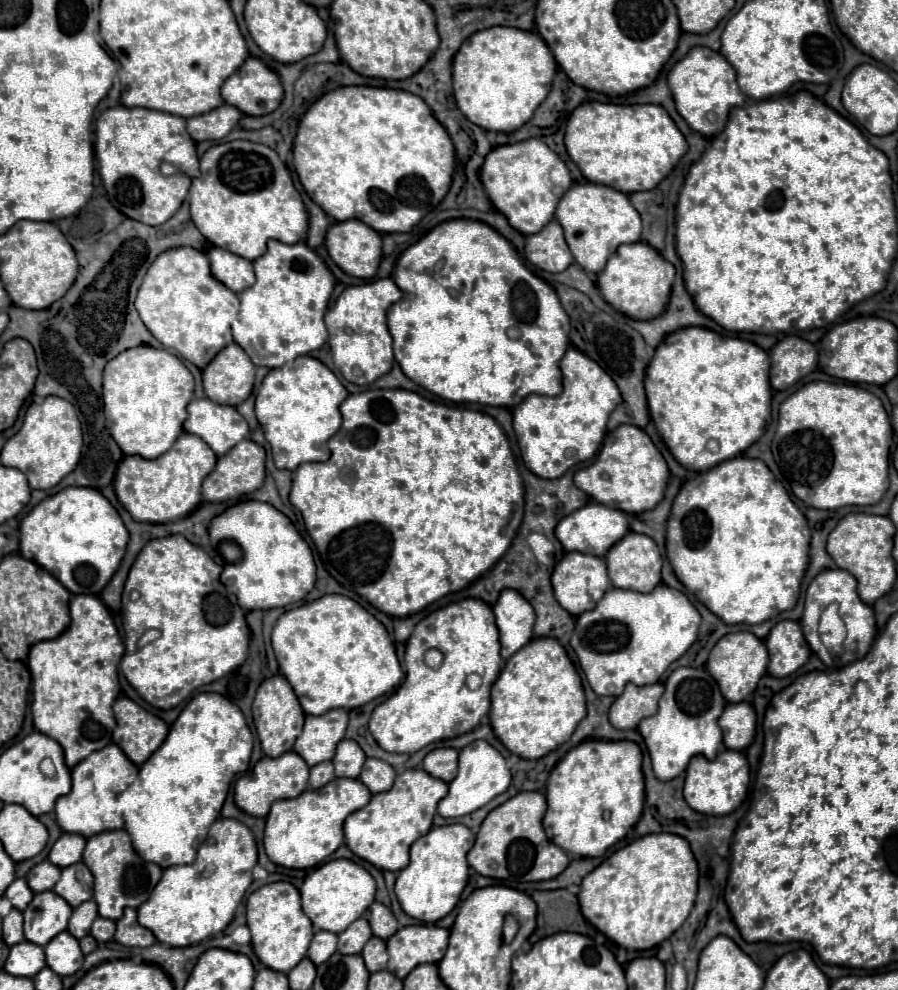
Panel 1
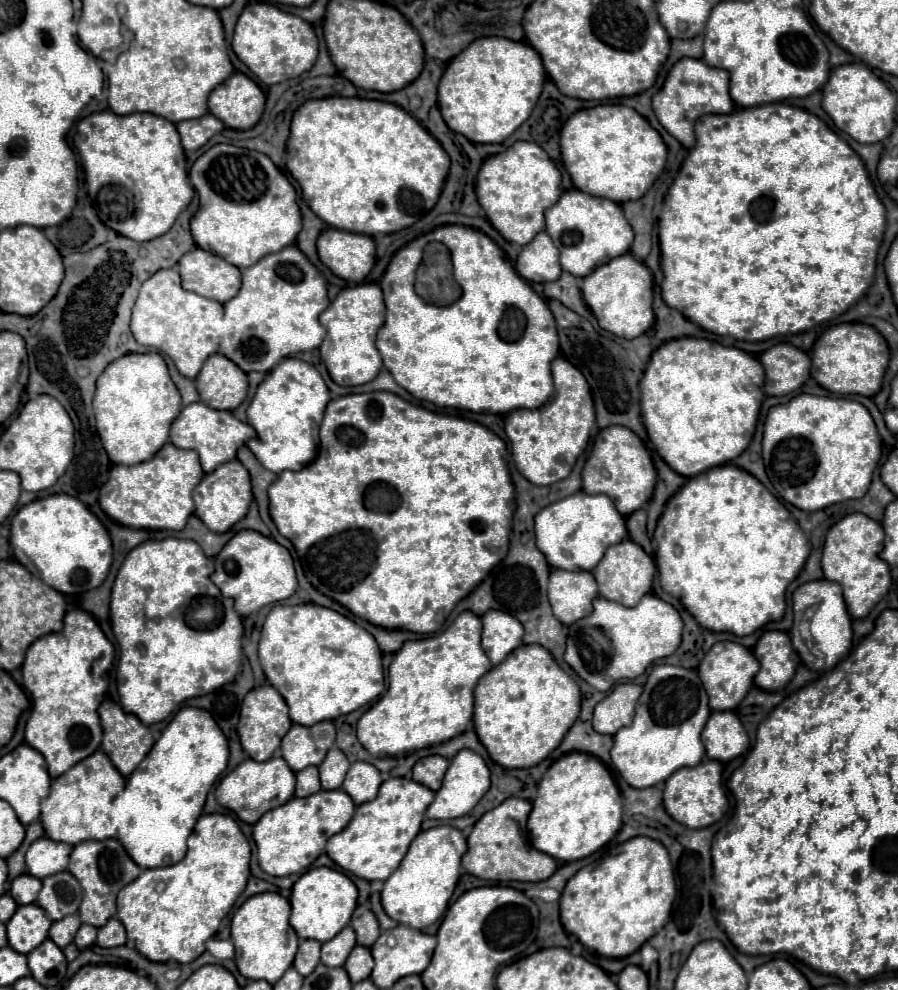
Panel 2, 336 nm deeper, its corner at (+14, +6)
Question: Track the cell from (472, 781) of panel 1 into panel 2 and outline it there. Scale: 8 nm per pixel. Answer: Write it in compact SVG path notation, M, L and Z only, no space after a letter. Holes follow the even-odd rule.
M464 748L450 760L442 788L436 792L434 802L426 810L426 816L436 818L436 820L448 820L448 818L464 816L466 812L470 812L478 804L478 800L488 792L488 788L490 788L490 770L488 770L486 762L482 760L480 754Z

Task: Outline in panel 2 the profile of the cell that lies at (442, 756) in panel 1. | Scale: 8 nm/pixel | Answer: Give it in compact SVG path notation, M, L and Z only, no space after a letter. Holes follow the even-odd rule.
M426 756L420 758L412 768L412 778L430 790L438 790L448 768L448 760L444 756Z

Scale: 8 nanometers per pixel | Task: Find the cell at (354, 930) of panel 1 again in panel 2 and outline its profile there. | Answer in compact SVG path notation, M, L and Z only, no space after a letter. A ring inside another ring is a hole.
M350 926L342 928L332 940L322 944L322 962L336 968L344 966L344 960L348 958L348 952L356 946L356 934L352 932Z

